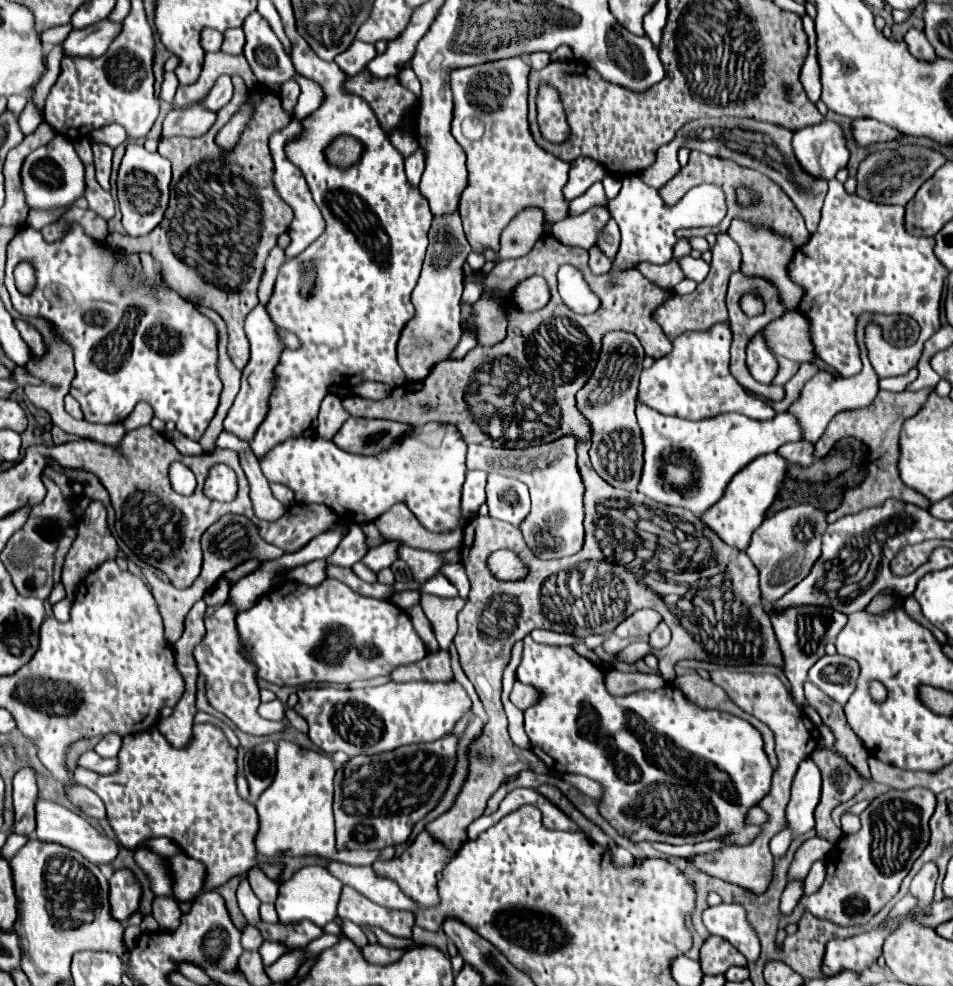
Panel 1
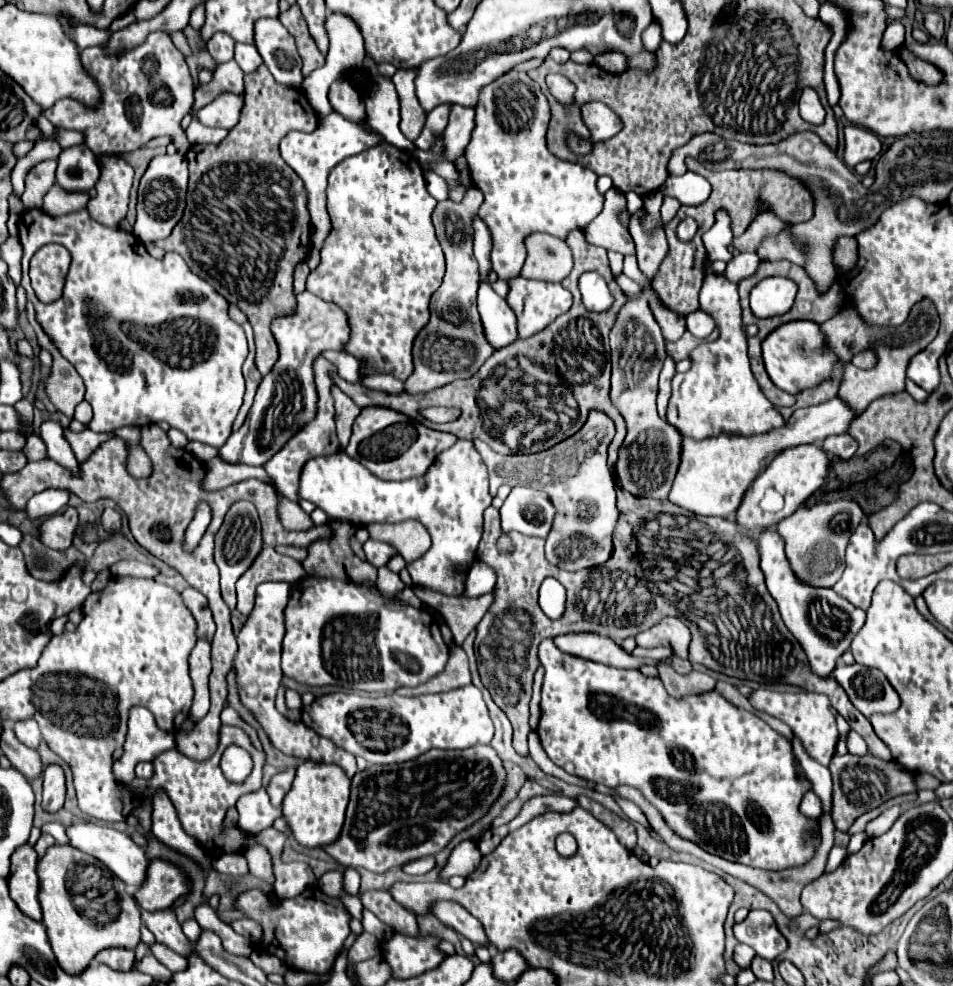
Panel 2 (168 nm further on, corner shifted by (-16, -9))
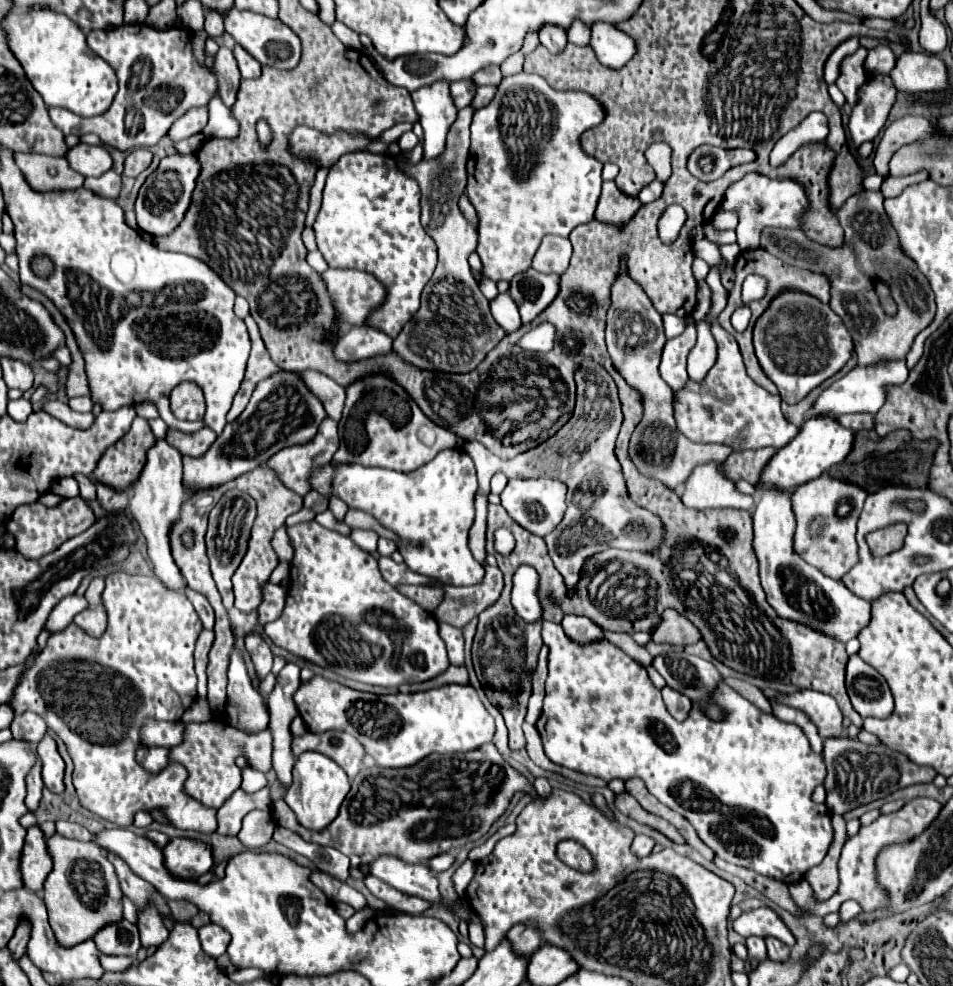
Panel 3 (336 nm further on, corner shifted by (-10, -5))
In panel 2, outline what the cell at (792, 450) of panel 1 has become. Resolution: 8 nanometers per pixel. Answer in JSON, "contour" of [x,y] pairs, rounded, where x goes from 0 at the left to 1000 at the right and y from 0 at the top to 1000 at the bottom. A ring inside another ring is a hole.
{"contour":[[[890,438],[877,440],[877,442],[867,444],[863,454],[873,462],[881,462],[881,465],[890,467],[890,465],[894,465],[898,460],[898,444],[894,444]]]}

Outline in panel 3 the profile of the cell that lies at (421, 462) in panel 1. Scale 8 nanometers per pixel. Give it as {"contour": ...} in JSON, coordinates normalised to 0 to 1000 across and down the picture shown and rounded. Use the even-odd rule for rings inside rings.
{"contour":[[[464,456],[443,475],[422,481],[378,471],[332,473],[325,479],[327,497],[342,505],[357,505],[365,515],[390,521],[401,533],[420,542],[426,554],[420,558],[426,574],[443,584],[464,592],[495,594],[508,586],[508,576],[497,568],[491,556],[491,538],[497,529],[497,503],[502,497],[495,465],[481,456]]]}

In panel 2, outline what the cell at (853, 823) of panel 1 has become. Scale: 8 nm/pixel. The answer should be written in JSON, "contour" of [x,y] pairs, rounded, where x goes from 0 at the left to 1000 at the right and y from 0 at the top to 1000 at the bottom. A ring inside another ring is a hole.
{"contour":[[[936,817],[936,819],[928,822],[921,830],[917,830],[915,834],[911,834],[911,838],[909,838],[911,848],[915,850],[915,848],[923,848],[923,846],[932,844],[936,840],[936,836],[942,832],[944,826],[946,826],[946,817]]]}

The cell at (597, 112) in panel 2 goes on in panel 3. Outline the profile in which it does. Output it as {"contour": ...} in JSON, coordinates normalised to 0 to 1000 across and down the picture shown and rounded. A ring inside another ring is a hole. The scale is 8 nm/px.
{"contour":[[[539,75],[533,79],[527,79],[523,85],[523,91],[516,99],[516,103],[504,112],[497,114],[495,122],[495,146],[493,146],[493,160],[491,160],[491,189],[489,197],[497,211],[502,213],[504,229],[502,229],[502,260],[506,262],[508,268],[508,278],[516,282],[518,286],[523,284],[537,284],[541,278],[550,276],[556,272],[556,264],[573,237],[586,237],[586,239],[596,239],[607,227],[615,227],[623,221],[623,213],[632,195],[632,166],[617,158],[609,150],[609,136],[617,130],[625,130],[632,126],[636,120],[634,108],[619,95],[607,93],[607,91],[581,91],[577,85],[565,77],[565,75]],[[562,93],[569,95],[575,103],[575,110],[579,114],[579,122],[575,126],[567,128],[565,134],[565,116],[556,124],[554,136],[548,136],[544,130],[546,122],[539,122],[544,118],[544,110],[533,110],[535,101],[546,101],[550,110],[552,95]]]}

